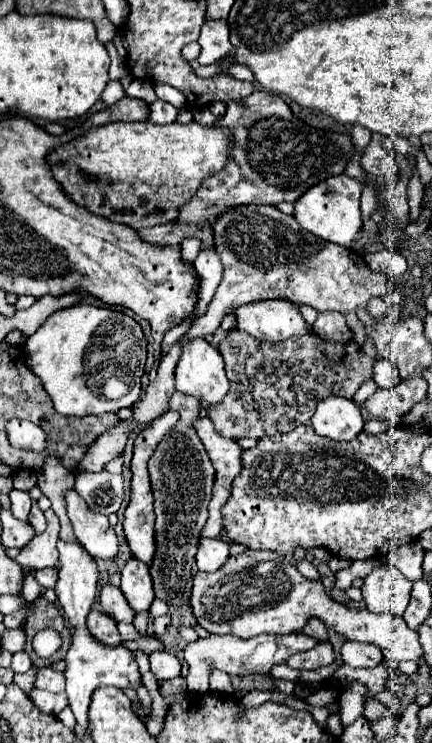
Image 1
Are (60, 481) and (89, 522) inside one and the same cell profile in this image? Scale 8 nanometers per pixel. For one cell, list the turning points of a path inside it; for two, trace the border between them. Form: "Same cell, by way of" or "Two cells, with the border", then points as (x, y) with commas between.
Two cells, with the border (74, 488), (65, 492), (64, 499), (75, 538), (79, 539), (79, 543)

